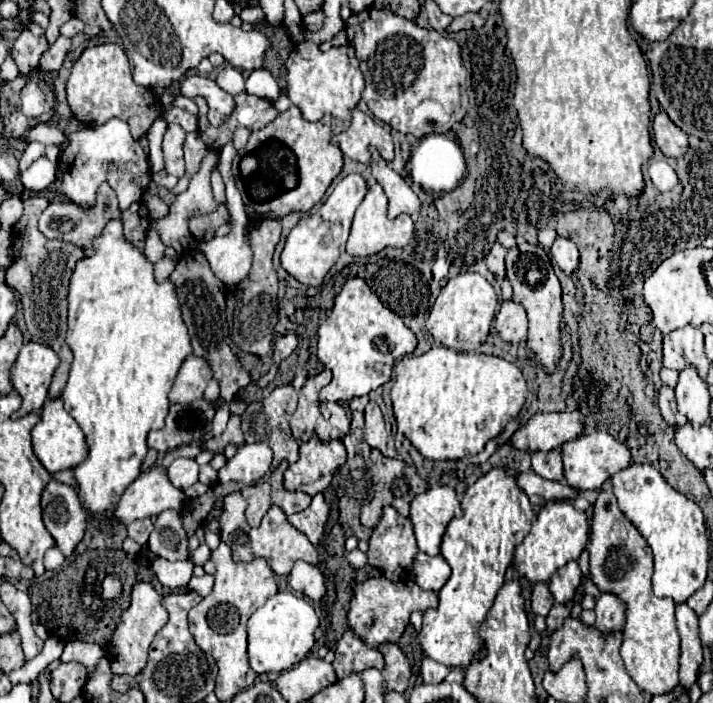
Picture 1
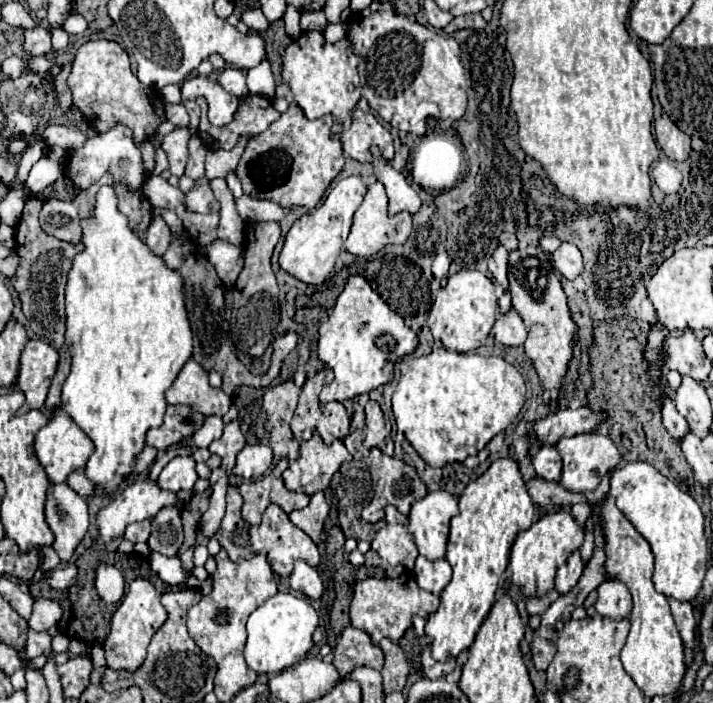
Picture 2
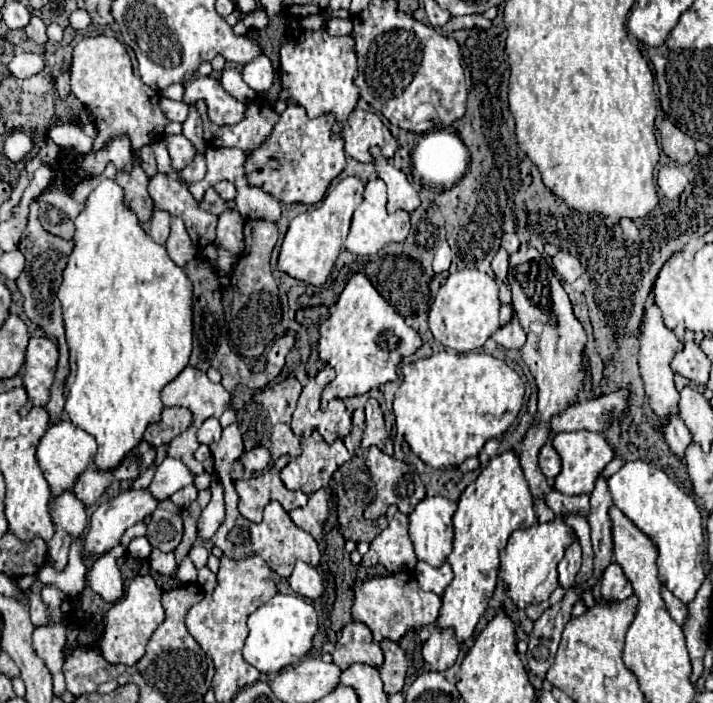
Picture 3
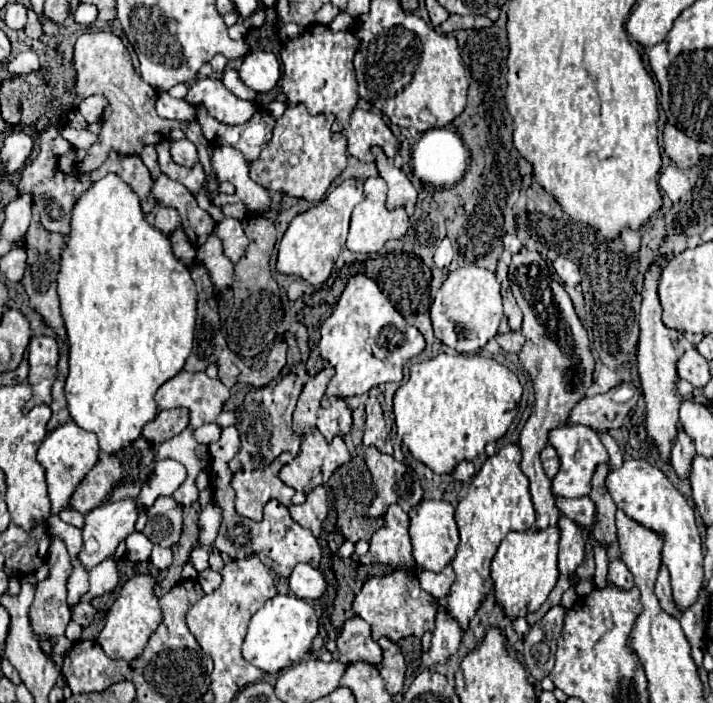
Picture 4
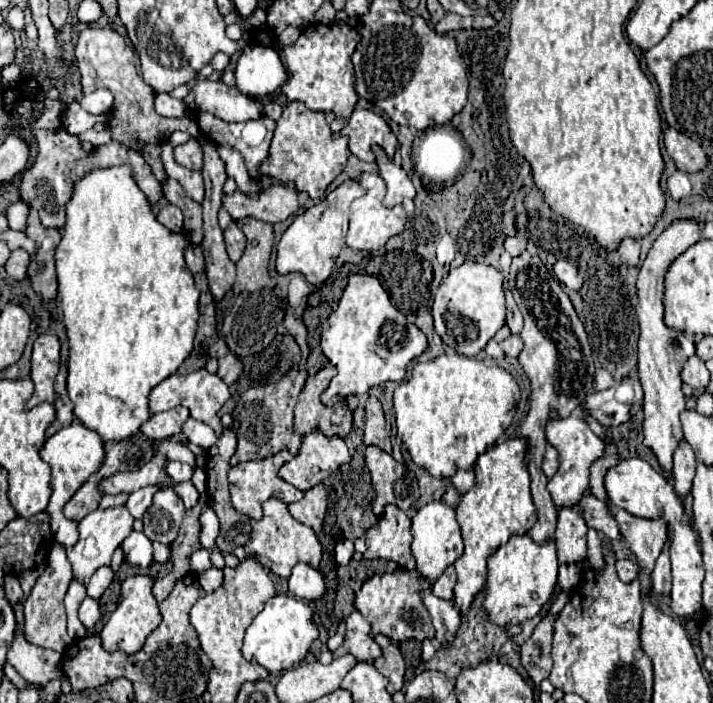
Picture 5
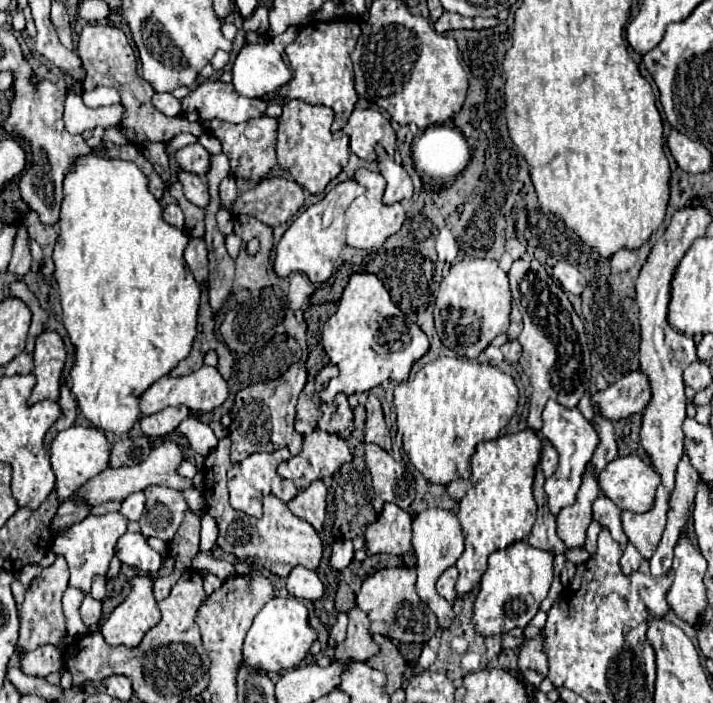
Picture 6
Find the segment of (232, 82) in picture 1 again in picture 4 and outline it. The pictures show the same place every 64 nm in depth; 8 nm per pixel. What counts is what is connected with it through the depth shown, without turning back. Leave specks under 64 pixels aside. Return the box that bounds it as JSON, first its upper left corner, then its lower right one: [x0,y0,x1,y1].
[222,68,256,100]

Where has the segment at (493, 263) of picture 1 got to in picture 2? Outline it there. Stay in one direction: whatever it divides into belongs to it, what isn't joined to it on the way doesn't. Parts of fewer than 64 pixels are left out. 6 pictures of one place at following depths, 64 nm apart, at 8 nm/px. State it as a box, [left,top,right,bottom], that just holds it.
[488,244,509,292]

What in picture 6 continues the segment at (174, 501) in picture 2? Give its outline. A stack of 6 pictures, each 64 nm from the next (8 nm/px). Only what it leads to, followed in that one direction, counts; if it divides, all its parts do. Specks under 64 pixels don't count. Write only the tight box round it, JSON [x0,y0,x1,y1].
[54,512,128,592]

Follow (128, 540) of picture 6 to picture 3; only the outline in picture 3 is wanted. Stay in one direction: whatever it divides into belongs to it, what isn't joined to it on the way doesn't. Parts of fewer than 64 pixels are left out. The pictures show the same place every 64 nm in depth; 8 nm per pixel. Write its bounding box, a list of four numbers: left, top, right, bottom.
[128,538,152,558]

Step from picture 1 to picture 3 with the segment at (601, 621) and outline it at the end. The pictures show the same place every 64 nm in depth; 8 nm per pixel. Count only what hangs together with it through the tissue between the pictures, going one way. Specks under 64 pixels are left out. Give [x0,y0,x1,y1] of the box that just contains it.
[602,564,632,604]

